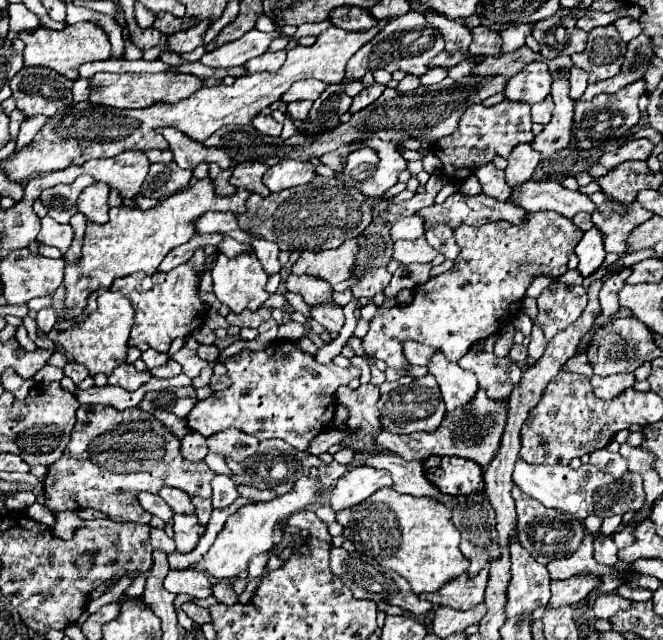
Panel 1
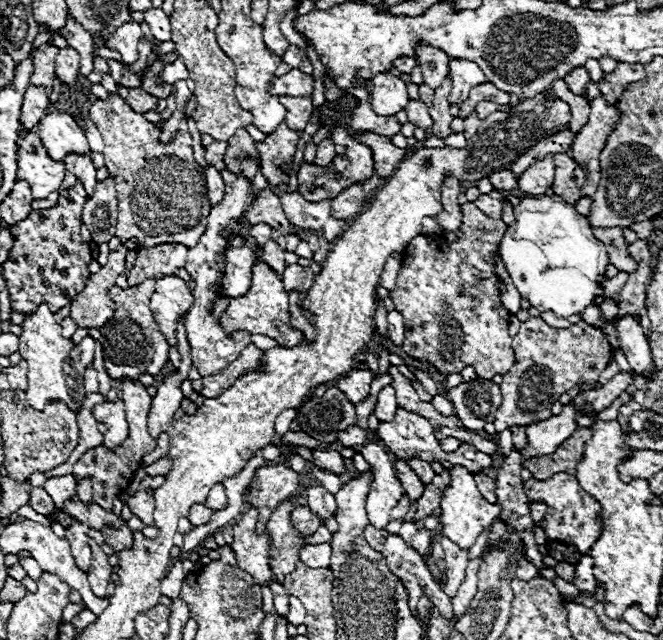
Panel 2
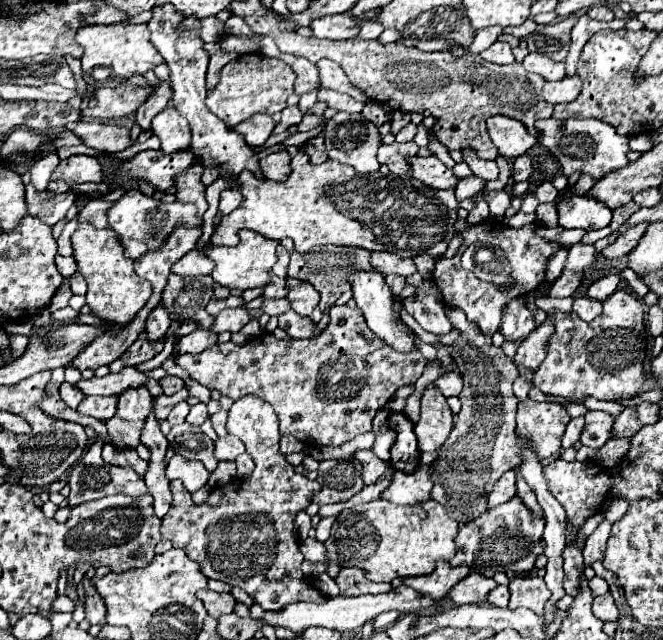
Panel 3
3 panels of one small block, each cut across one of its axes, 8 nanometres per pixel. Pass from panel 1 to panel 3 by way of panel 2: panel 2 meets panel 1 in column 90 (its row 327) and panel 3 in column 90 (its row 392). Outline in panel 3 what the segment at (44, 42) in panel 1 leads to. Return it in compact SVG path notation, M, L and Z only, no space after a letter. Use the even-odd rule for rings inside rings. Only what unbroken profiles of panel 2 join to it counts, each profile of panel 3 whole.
M120 22L108 26L84 26L76 34L76 42L84 48L84 80L94 88L118 88L130 76L144 74L162 64L158 50L150 42L150 32L146 24Z

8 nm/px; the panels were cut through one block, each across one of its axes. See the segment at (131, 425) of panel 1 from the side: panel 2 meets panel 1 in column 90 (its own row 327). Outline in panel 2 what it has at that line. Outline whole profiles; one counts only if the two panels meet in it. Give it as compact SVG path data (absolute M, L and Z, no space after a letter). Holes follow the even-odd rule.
M474 202L462 204L462 226L458 230L456 242L440 242L438 234L420 234L408 242L402 258L402 266L398 272L396 288L390 292L396 310L404 318L406 340L402 350L416 362L432 364L440 374L456 374L466 366L472 366L476 376L492 380L494 374L506 374L516 362L512 350L512 336L508 334L508 318L510 312L500 302L500 292L496 288L498 276L494 274L492 252L500 246L500 238L506 232L506 224L502 220L494 220L480 212Z

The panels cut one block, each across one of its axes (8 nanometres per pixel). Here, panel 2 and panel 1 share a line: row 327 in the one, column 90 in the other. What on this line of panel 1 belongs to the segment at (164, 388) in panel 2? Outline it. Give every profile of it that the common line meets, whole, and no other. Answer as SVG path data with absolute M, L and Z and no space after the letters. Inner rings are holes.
M82 174L80 178L76 178L76 180L74 180L72 184L68 184L68 186L58 184L58 186L54 186L54 188L48 188L46 192L42 192L40 200L42 200L42 204L48 208L48 216L54 218L54 220L60 222L60 224L68 224L70 218L78 212L78 204L76 204L78 194L80 194L86 186L90 186L90 184L94 184L94 178Z

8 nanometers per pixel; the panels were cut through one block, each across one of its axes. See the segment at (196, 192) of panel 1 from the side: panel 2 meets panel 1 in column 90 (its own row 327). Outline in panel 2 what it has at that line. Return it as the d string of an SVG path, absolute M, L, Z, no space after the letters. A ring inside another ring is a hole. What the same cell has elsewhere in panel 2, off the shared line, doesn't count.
M256 262L256 266L252 268L250 290L244 296L238 296L238 298L230 300L230 306L222 312L220 324L222 324L226 334L238 332L238 330L248 330L250 334L262 334L262 336L274 338L284 348L294 348L304 338L302 332L298 332L296 328L290 326L290 318L288 318L288 292L284 290L282 280L264 262Z

